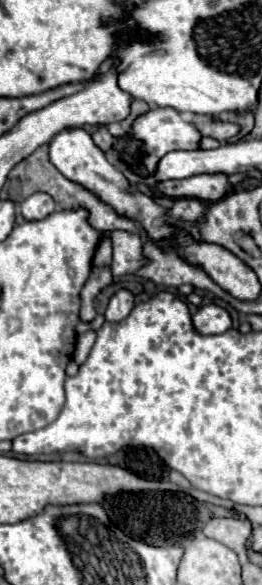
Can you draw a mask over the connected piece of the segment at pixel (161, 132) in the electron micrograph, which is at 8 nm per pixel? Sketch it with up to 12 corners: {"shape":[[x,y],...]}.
{"shape":[[173,108],[135,120],[149,172],[171,150],[199,148],[201,134]]}

